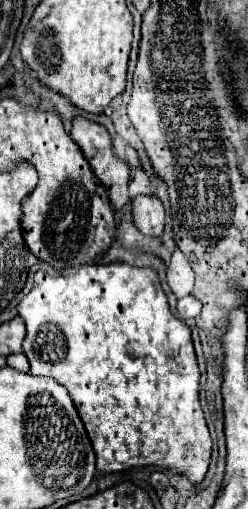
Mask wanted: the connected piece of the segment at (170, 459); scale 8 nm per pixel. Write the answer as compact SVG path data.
M117 261L117 263L109 263L109 265L83 265L75 273L59 275L59 277L51 277L43 271L37 271L33 289L21 299L17 309L19 309L19 315L23 317L25 325L27 325L27 337L23 341L23 351L31 363L31 373L55 377L59 383L63 383L67 387L67 391L71 393L73 403L75 403L75 407L77 407L77 411L85 423L85 429L89 433L93 449L97 453L97 471L115 473L115 471L123 471L123 469L139 467L139 465L155 465L155 467L169 465L169 467L177 467L181 473L185 473L195 483L199 483L205 477L207 467L209 467L209 459L211 459L213 443L211 443L209 429L207 429L203 409L199 403L199 377L201 375L199 375L197 357L193 351L191 329L171 313L169 303L167 303L167 295L161 289L159 275L155 269L135 267L135 265Z

